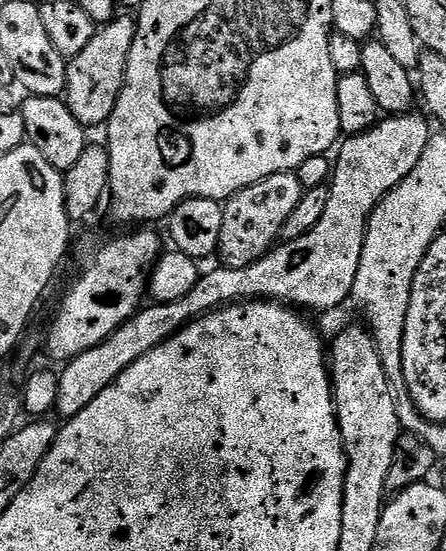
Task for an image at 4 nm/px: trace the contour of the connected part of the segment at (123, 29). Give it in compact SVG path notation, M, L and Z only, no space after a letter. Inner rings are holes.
M116 17L110 23L102 24L96 30L93 41L81 49L67 64L67 89L65 102L67 108L88 129L102 128L111 118L117 105L117 97L125 83L129 49L133 49L136 20Z

